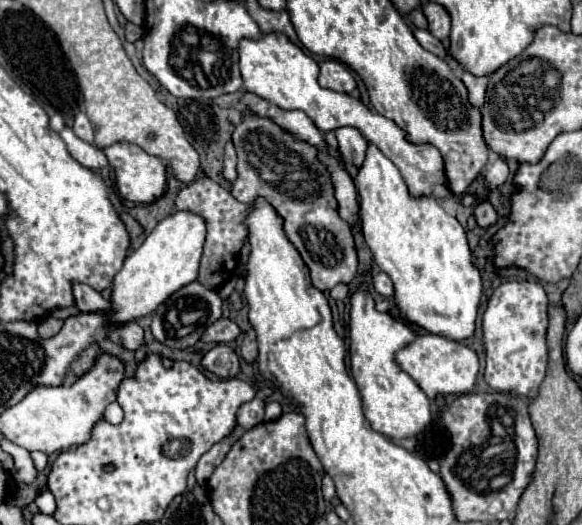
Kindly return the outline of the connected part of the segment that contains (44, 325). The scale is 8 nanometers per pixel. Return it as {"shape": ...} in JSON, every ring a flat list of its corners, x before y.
{"shape":[[47,317,47,319,43,319,43,321,39,323,39,333,41,333,43,337,51,337,53,331,57,333,57,331,61,329,61,325,63,325,61,319,55,319,55,321,53,321,53,317]]}

